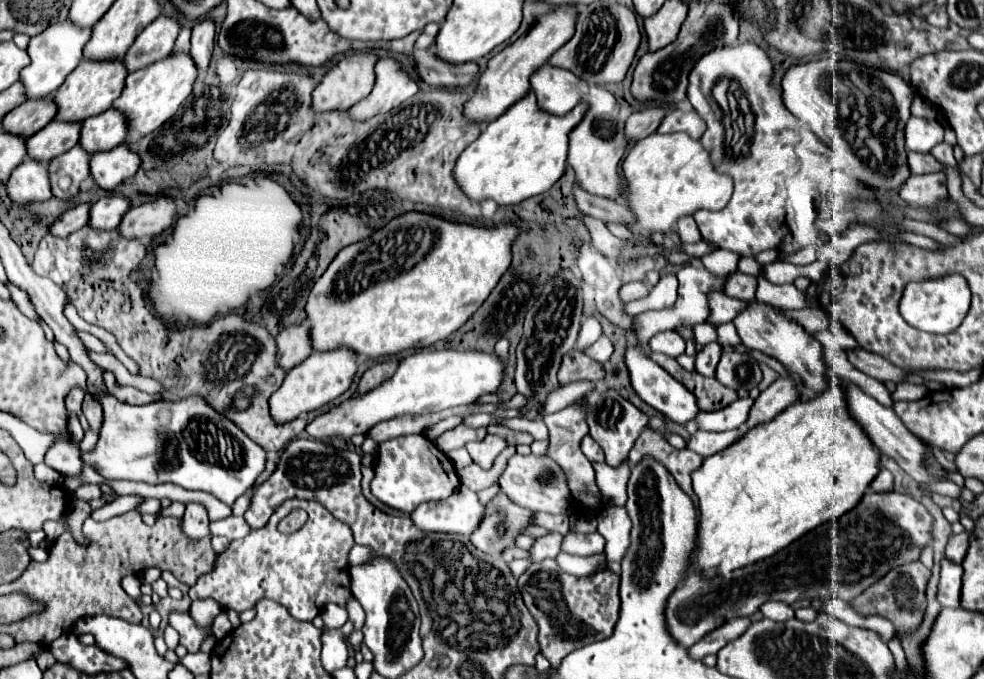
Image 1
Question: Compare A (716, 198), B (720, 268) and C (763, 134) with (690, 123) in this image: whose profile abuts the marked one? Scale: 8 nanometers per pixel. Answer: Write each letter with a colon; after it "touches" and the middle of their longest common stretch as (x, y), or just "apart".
A: touches (679, 131)
B: apart
C: touches (703, 120)

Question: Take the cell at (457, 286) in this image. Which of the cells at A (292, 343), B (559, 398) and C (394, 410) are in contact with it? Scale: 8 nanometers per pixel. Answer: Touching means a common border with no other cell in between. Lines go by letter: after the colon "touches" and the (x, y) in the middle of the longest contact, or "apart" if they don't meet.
A: touches (308, 336)
B: apart
C: touches (417, 349)

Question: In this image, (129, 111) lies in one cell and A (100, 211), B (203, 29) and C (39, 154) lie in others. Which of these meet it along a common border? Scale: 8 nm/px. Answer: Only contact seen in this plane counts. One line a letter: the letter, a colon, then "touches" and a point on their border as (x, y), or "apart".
A: apart
B: touches (194, 64)
C: apart

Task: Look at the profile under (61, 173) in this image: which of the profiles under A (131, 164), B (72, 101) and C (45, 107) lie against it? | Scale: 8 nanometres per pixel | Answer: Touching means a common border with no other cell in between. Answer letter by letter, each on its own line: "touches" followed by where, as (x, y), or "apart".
A: touches (88, 166)
B: apart
C: apart

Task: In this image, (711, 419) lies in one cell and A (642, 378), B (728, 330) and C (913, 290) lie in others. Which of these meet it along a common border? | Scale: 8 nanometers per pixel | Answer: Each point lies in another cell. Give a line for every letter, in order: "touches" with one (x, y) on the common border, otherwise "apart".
A: touches (693, 417)
B: apart
C: apart

